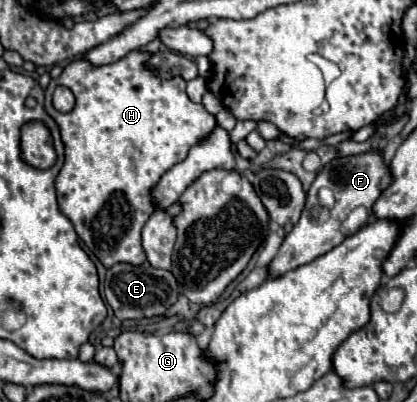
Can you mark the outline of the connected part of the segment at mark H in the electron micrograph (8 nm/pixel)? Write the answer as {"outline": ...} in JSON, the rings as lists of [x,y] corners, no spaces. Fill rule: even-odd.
{"outline":[[[131,51],[121,61],[103,67],[91,67],[85,59],[79,59],[69,63],[59,79],[52,79],[45,90],[44,108],[59,125],[61,141],[65,145],[65,163],[55,179],[59,211],[71,219],[77,235],[105,267],[115,263],[141,265],[145,261],[141,229],[153,213],[149,193],[155,187],[155,181],[159,181],[175,161],[183,161],[191,145],[201,141],[217,125],[215,117],[207,113],[203,105],[197,105],[187,97],[185,81],[179,81],[179,77],[159,81],[155,73],[147,73],[147,69],[143,69],[143,61],[147,61],[147,57],[149,53]],[[59,85],[71,89],[77,99],[75,109],[69,113],[59,113],[53,107],[52,94]]]}

